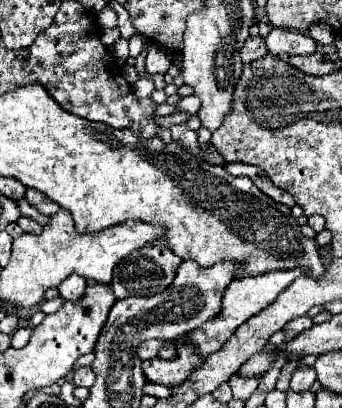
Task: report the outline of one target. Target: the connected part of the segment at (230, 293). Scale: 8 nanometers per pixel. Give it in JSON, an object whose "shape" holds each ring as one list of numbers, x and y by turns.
{"shape":[[294,268,294,270,284,270,284,272,266,272,266,274,260,274,260,276,248,276,248,278,242,278,242,280,236,280,236,282,230,282,230,286,224,290,224,298,222,298,222,304,220,304,220,314,216,314,216,318,210,318,208,322,204,322,204,326,198,326,196,330,188,332,188,334,182,334,182,336,176,336,172,340,162,340,162,338,152,338,152,340,146,340,140,344,138,348,138,356,142,360,148,360,148,358,156,358,158,350,164,346,164,344,172,344,174,348,180,346,180,342,188,342,188,338,192,338,192,342,196,342,196,350,200,350,200,354,204,354,206,358,220,350,220,346,234,334,234,330,246,322,248,318,252,318,254,314,258,314,260,310,264,310,268,304,272,304,276,300,276,296,286,288,290,286,300,274,306,274,308,270,306,268]]}

